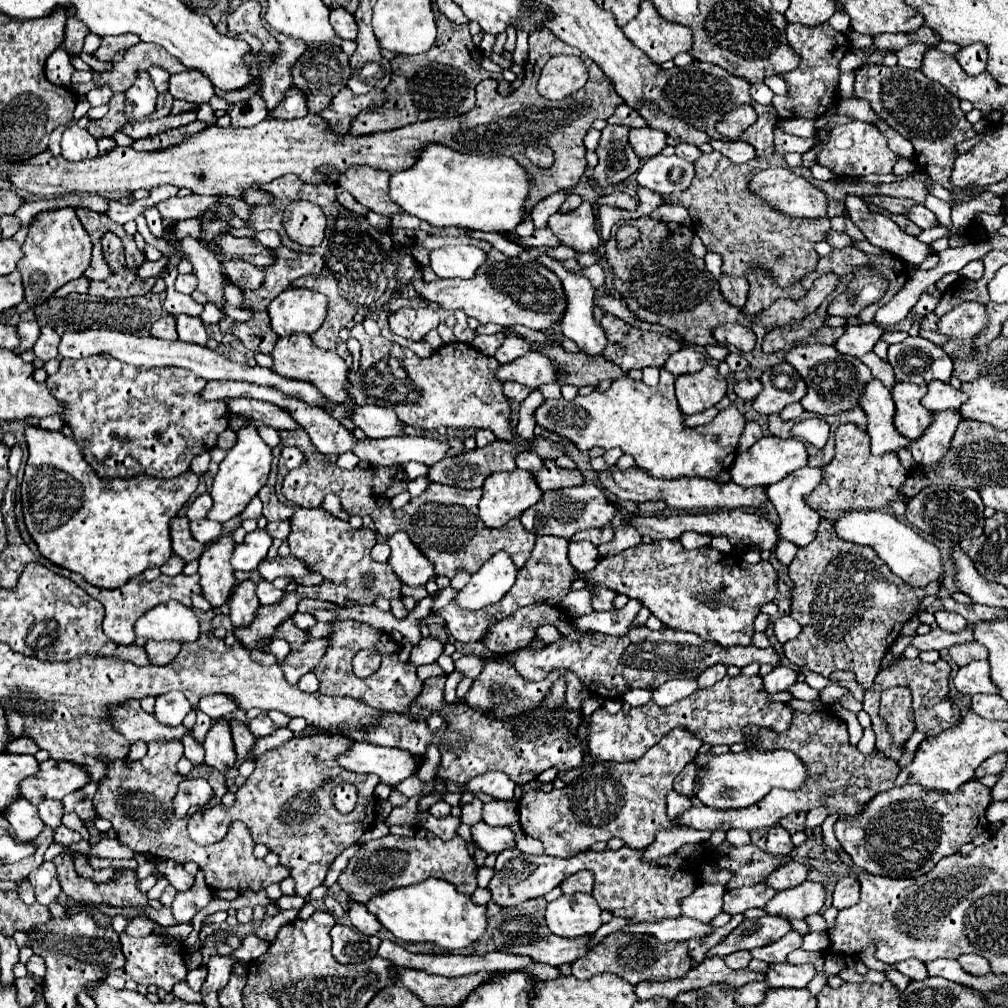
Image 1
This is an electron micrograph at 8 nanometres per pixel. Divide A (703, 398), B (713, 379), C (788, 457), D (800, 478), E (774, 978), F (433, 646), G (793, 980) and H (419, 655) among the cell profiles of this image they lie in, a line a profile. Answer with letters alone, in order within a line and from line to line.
A B
C
D
E G
F H

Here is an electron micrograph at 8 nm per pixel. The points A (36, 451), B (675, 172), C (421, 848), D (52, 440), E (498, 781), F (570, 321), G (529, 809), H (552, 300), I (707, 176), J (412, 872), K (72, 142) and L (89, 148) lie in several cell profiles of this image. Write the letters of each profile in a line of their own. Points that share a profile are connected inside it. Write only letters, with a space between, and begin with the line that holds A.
A D
B
C J
E
F
G
H
I
K L

